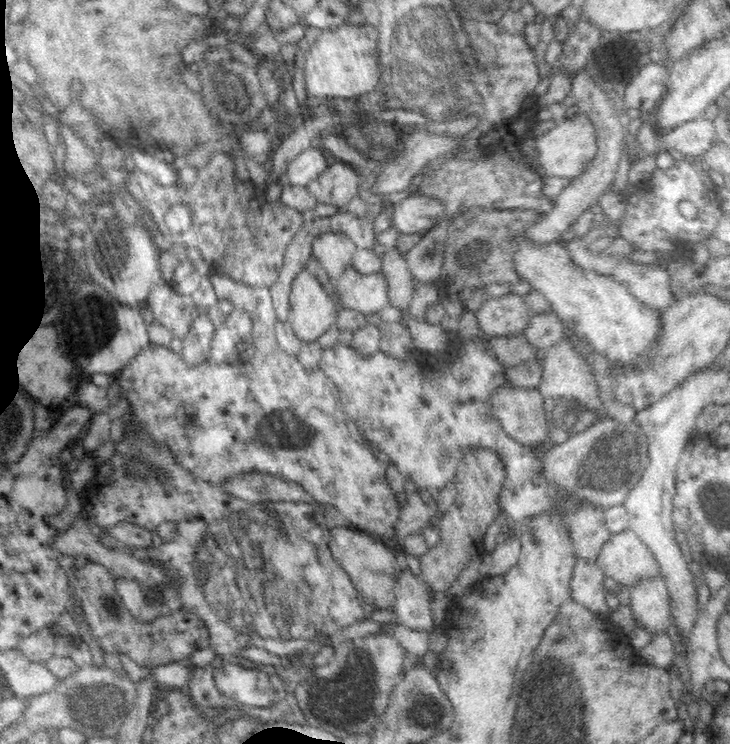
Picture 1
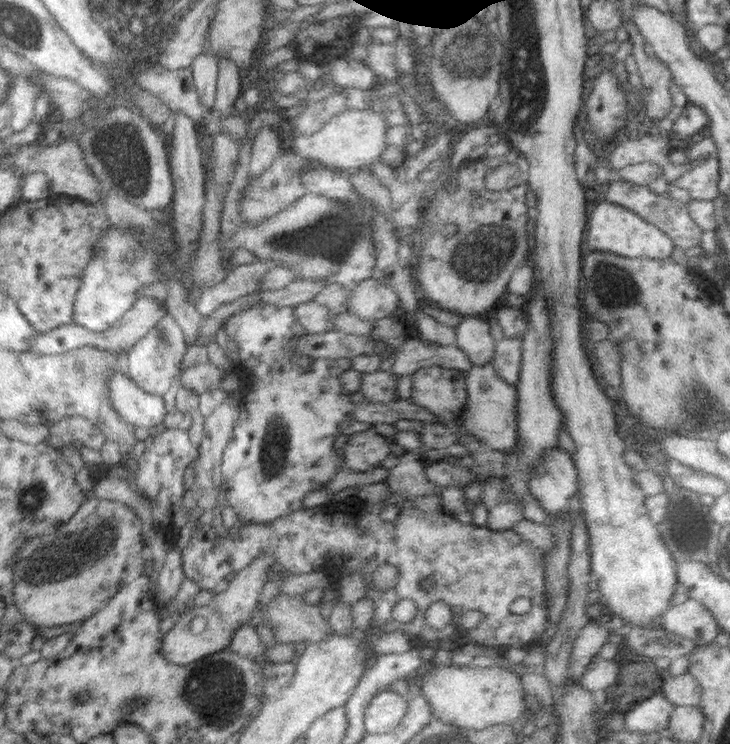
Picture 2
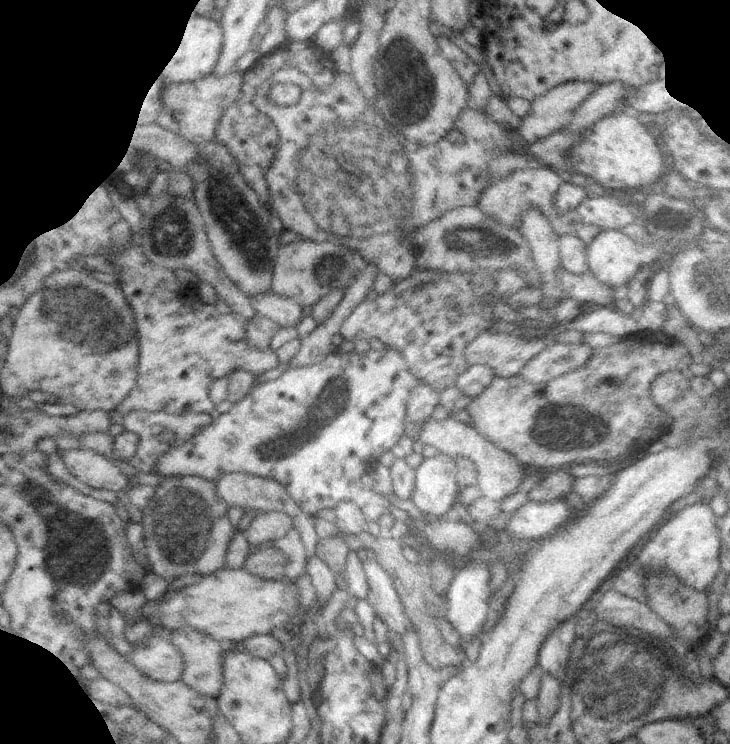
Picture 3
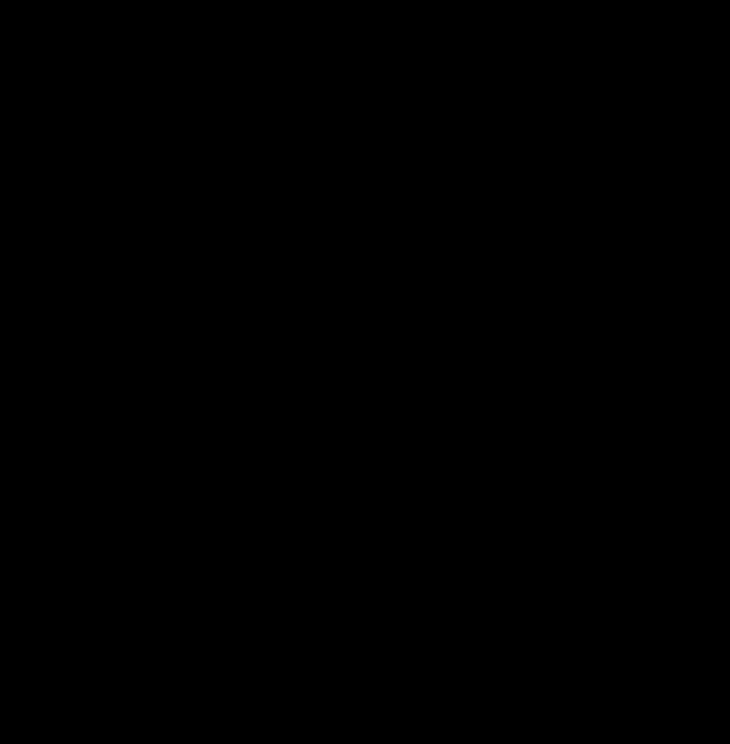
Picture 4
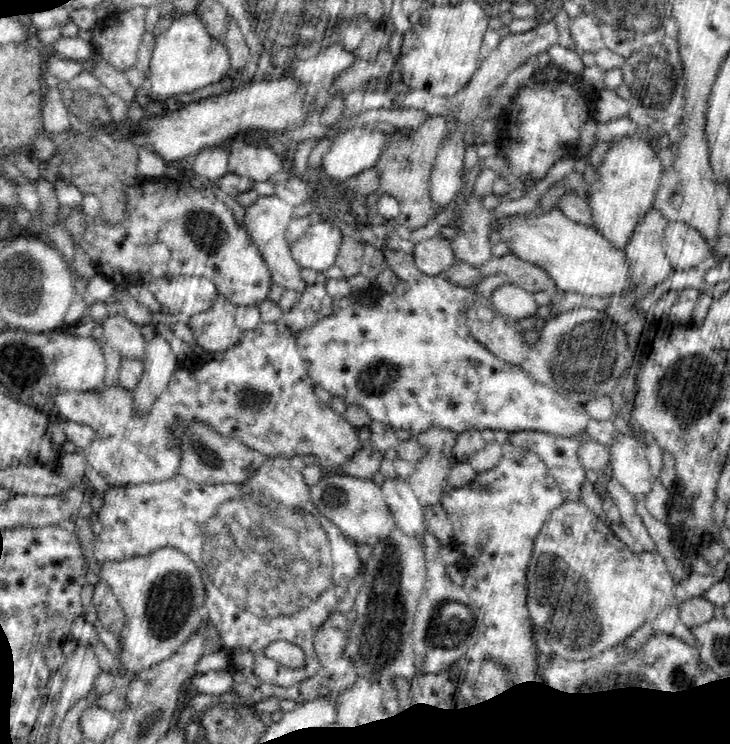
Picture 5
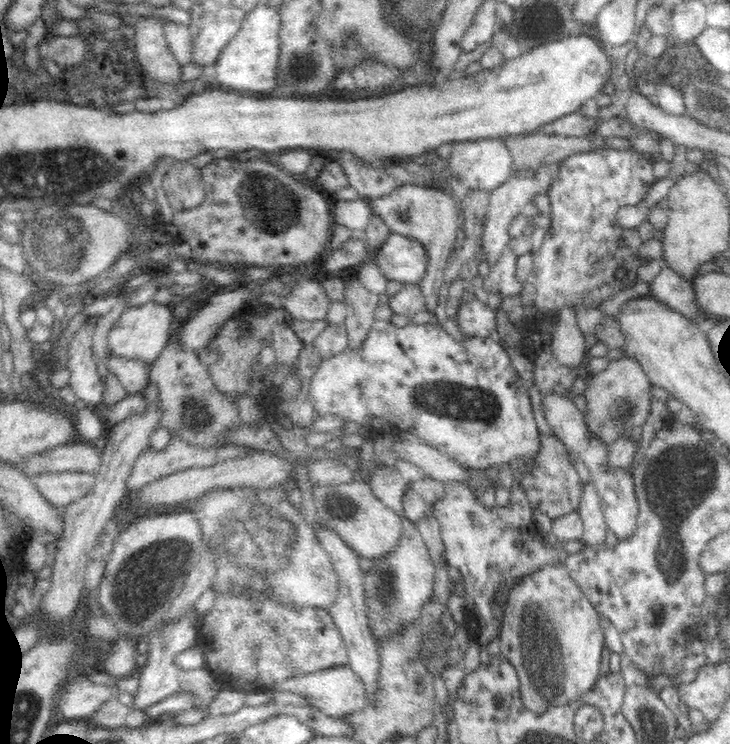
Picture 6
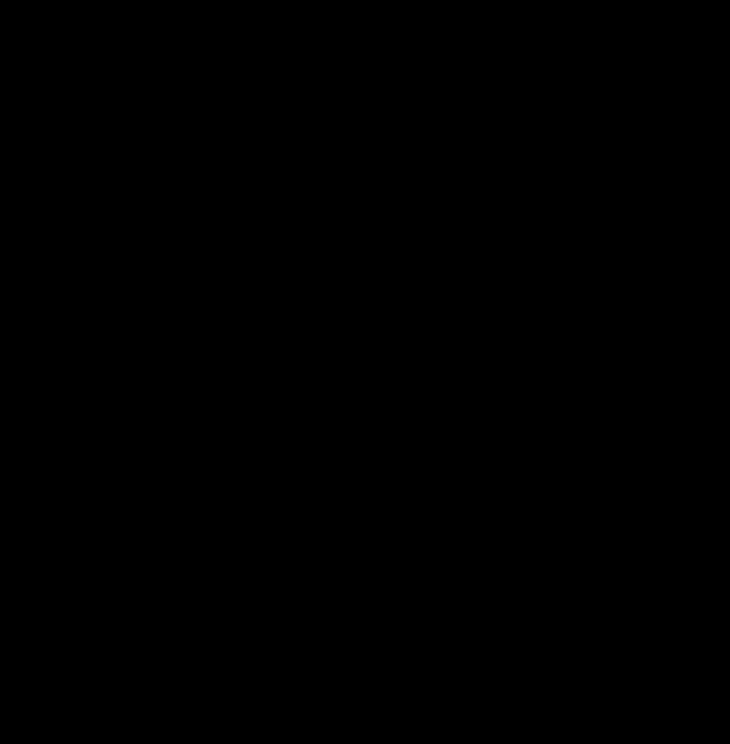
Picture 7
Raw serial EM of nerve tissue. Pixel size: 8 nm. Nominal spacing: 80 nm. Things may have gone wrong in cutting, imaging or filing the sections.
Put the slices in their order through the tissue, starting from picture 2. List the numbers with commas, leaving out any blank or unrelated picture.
2, 6, 3, 5, 1

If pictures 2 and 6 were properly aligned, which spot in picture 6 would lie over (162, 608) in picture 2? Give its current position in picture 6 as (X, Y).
(591, 535)

